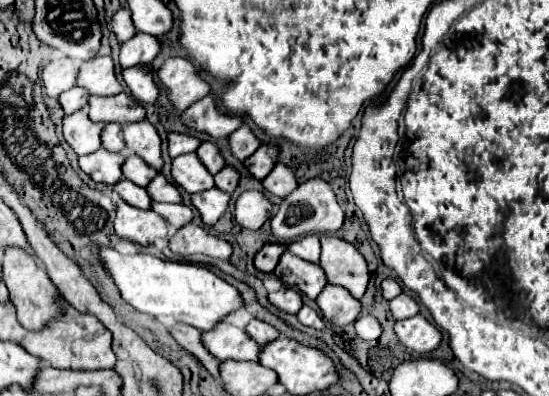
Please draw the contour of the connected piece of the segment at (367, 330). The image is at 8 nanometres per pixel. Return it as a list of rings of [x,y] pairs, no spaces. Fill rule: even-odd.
[[[362,315],[362,317],[358,317],[356,323],[354,323],[354,329],[356,329],[356,335],[358,335],[360,339],[364,339],[364,341],[374,341],[374,339],[378,339],[380,333],[382,333],[378,319],[372,317],[372,315]]]

